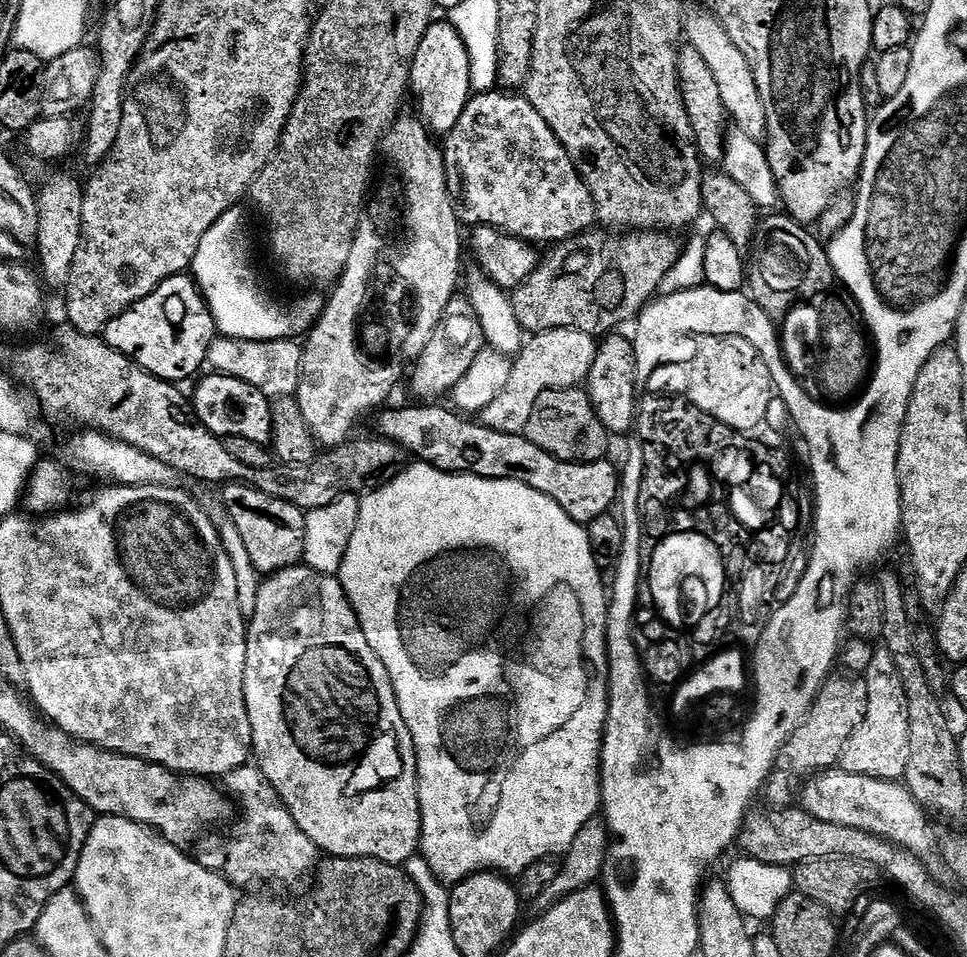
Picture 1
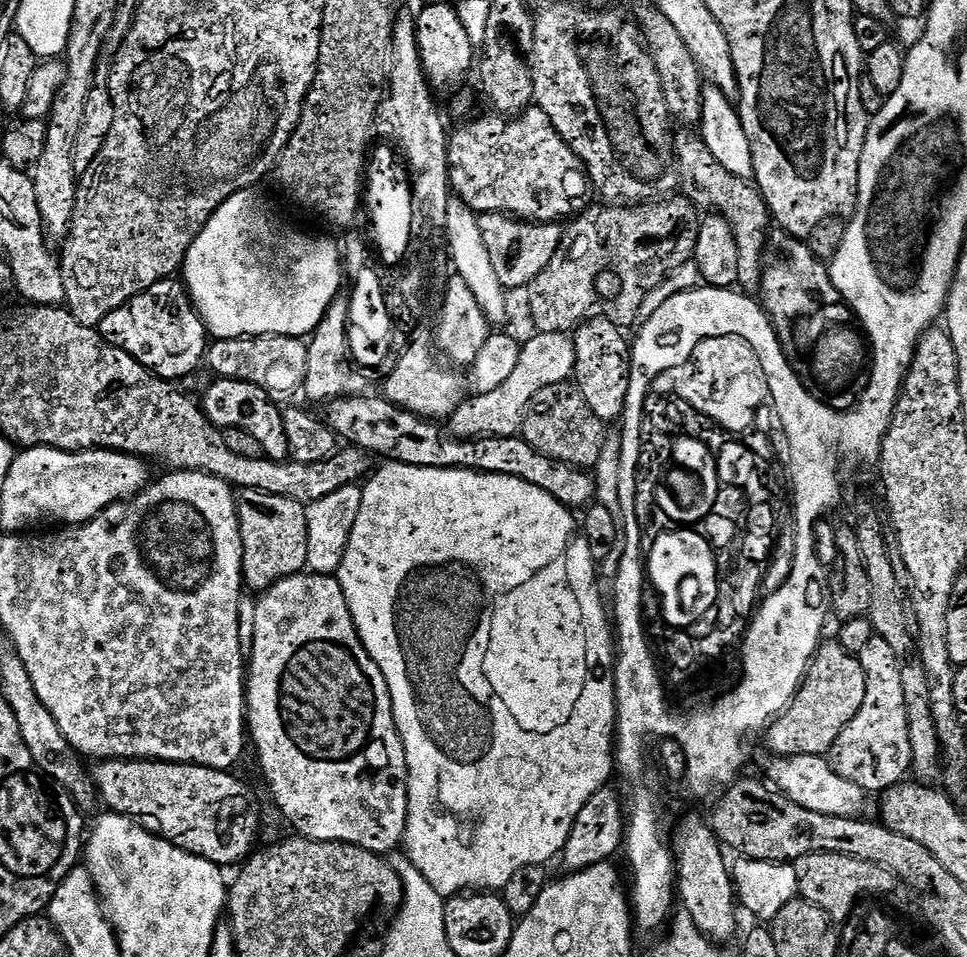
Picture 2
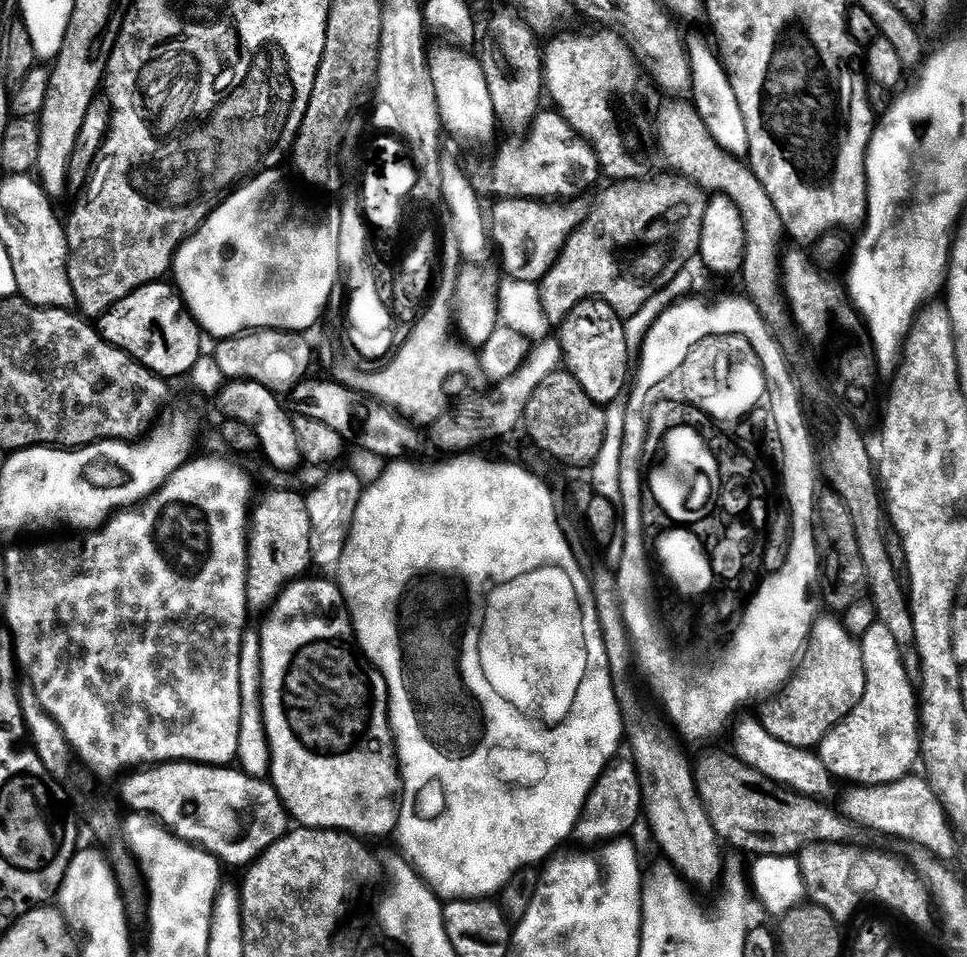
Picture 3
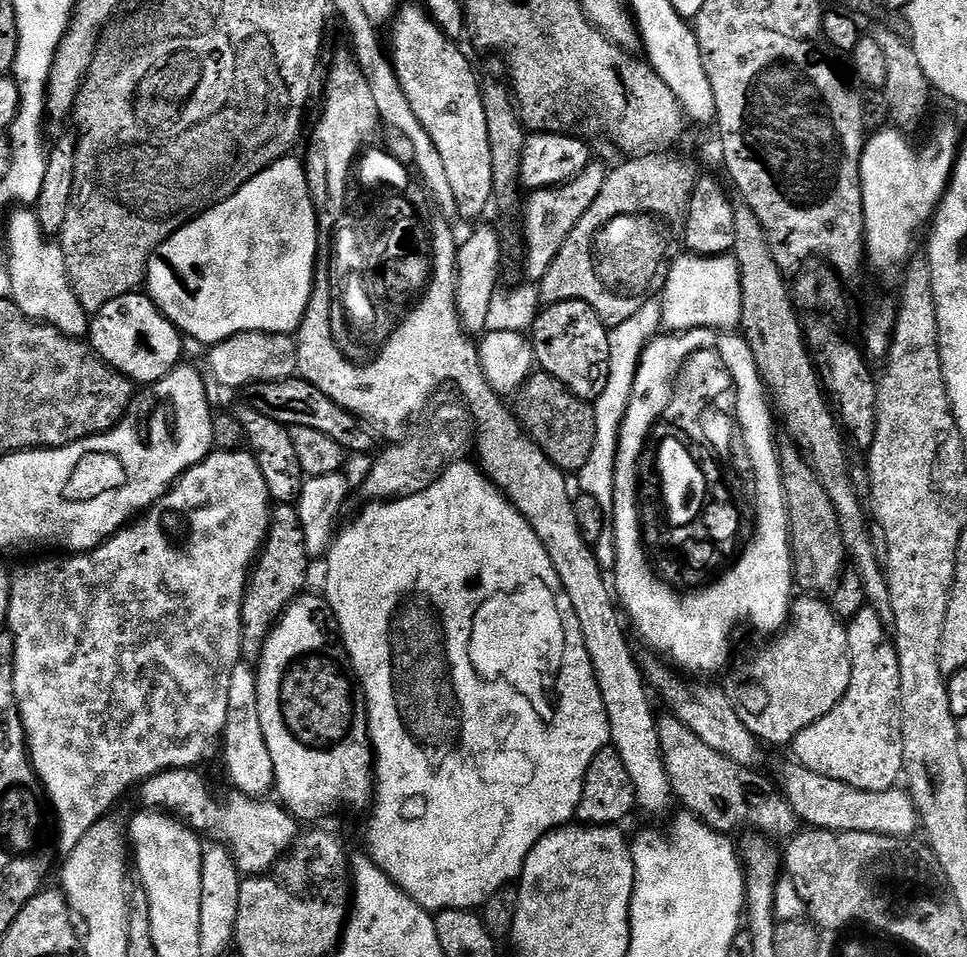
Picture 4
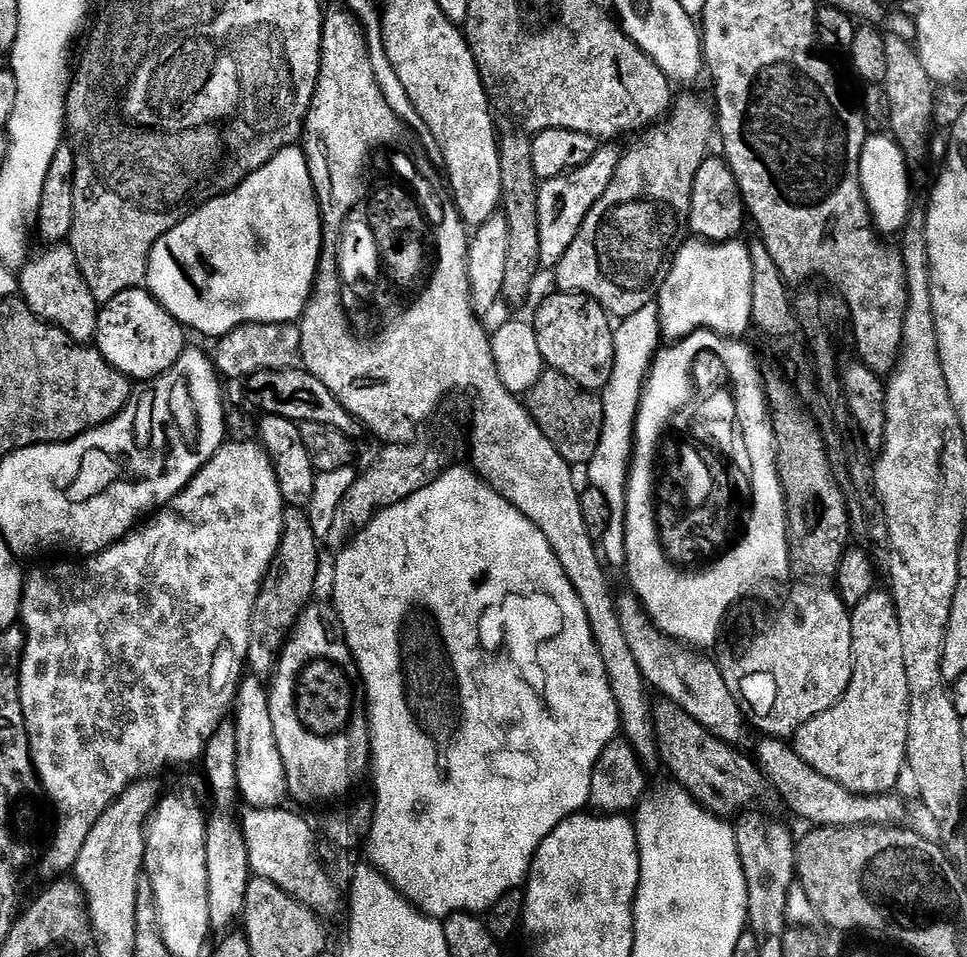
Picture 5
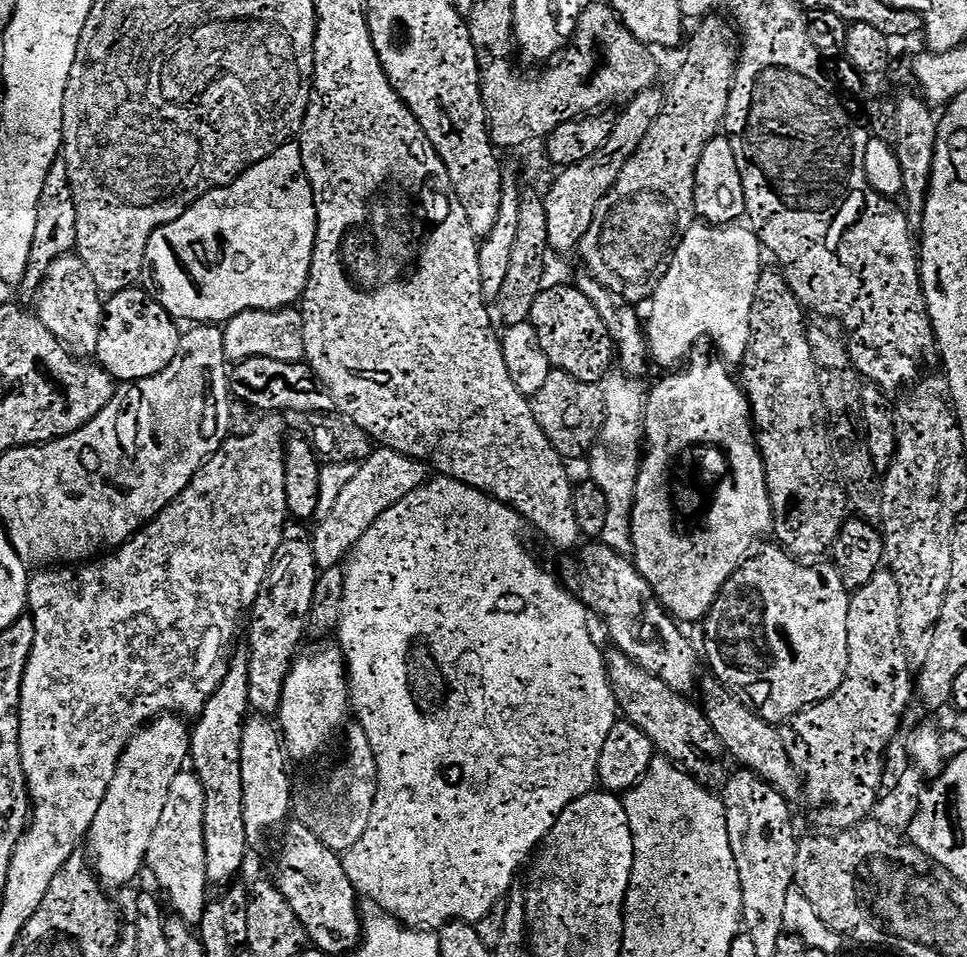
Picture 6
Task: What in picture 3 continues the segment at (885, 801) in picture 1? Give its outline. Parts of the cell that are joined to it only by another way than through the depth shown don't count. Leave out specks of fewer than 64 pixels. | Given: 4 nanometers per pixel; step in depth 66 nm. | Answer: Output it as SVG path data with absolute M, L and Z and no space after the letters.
M759 719L738 721L734 740L736 742L735 755L742 763L758 770L758 774L780 784L783 788L799 792L802 796L824 798L832 784L834 785L833 777L815 751L795 748L774 738L774 734L770 734L770 730L766 730Z

